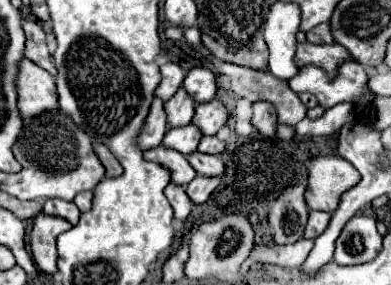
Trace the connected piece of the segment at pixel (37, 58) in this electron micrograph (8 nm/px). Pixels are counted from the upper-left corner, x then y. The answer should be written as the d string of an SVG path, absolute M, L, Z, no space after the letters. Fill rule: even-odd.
M24 21L22 27L26 33L24 57L30 59L32 63L40 65L42 69L46 69L50 75L56 75L56 67L52 63L52 55L50 55L48 47L46 47L46 37L44 37L40 23L38 21Z

